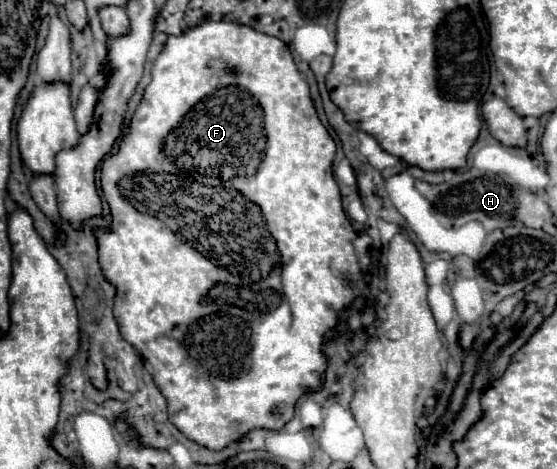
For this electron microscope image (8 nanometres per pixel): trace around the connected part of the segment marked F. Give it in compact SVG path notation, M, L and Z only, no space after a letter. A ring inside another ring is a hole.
M220 19L220 21L206 21L206 23L200 23L198 27L192 27L190 31L186 31L184 35L178 35L178 37L170 37L166 41L166 47L162 49L162 53L158 55L158 59L154 61L154 67L152 67L152 81L150 85L146 87L144 91L144 97L132 117L132 123L130 123L130 133L126 139L120 141L120 151L118 155L112 155L104 161L102 165L102 193L110 205L110 211L114 215L114 225L112 225L112 231L98 231L96 237L98 237L98 249L100 249L100 265L102 265L102 271L104 271L104 277L118 289L116 291L116 301L114 301L114 315L118 319L118 325L120 325L120 333L122 337L134 345L142 355L144 359L152 365L154 369L154 381L156 385L160 387L160 391L164 393L166 401L168 401L168 415L170 415L170 421L192 441L196 441L198 445L204 445L212 451L220 451L224 449L228 443L232 441L240 441L244 435L248 435L250 431L254 429L272 429L272 431L278 431L282 429L292 417L294 417L294 405L298 401L298 397L302 397L304 393L310 393L310 391L318 391L322 387L322 375L316 371L316 367L326 367L326 361L328 357L324 355L322 351L322 345L324 345L324 339L326 339L326 333L328 329L336 329L338 327L338 321L340 321L340 311L350 307L352 301L356 297L360 297L366 289L366 279L364 279L364 273L362 273L362 267L358 263L358 255L356 255L356 249L352 245L352 241L358 237L358 233L354 231L350 219L346 217L344 209L342 209L342 201L340 201L340 191L338 191L338 185L334 181L334 175L332 175L332 159L336 155L336 143L332 139L332 135L328 133L328 129L322 125L320 117L318 117L318 111L314 107L314 99L310 95L310 87L308 83L300 77L300 71L296 69L296 63L290 55L290 47L276 39L276 37L270 37L270 35L264 35L264 33L258 33L254 31L252 27L246 27L246 25L238 25L238 23L232 23L232 21L226 21L226 19ZM214 59L220 59L226 63L226 69L214 69L210 67L210 63ZM252 205L256 209L260 209L262 213L252 213ZM348 273L356 273L358 275L358 281L352 281L352 277ZM272 279L280 279L280 299L284 295L284 299L278 303L278 299L274 301L274 297L268 297L268 299L256 299L256 291L272 291ZM190 325L192 325L192 341L184 341L188 337L188 331L190 331Z

